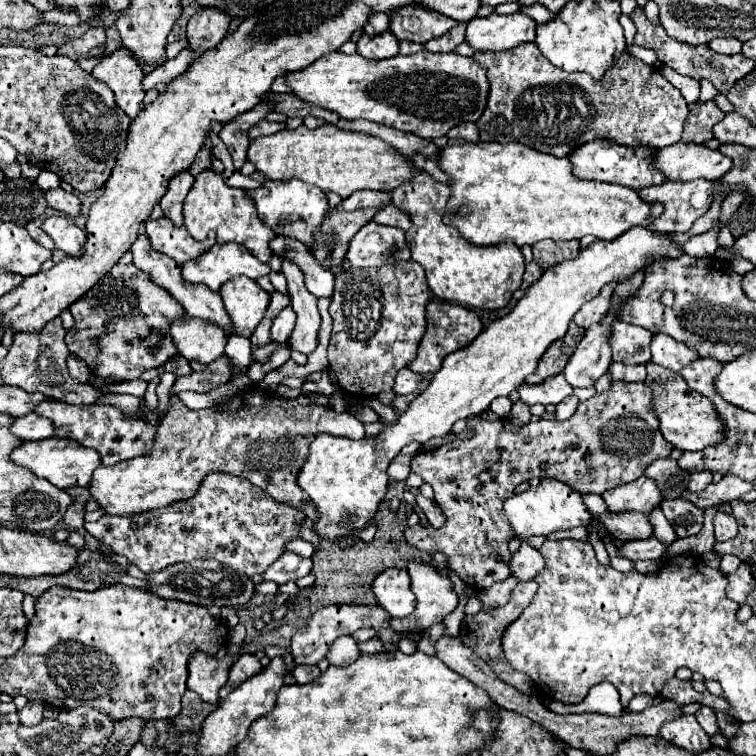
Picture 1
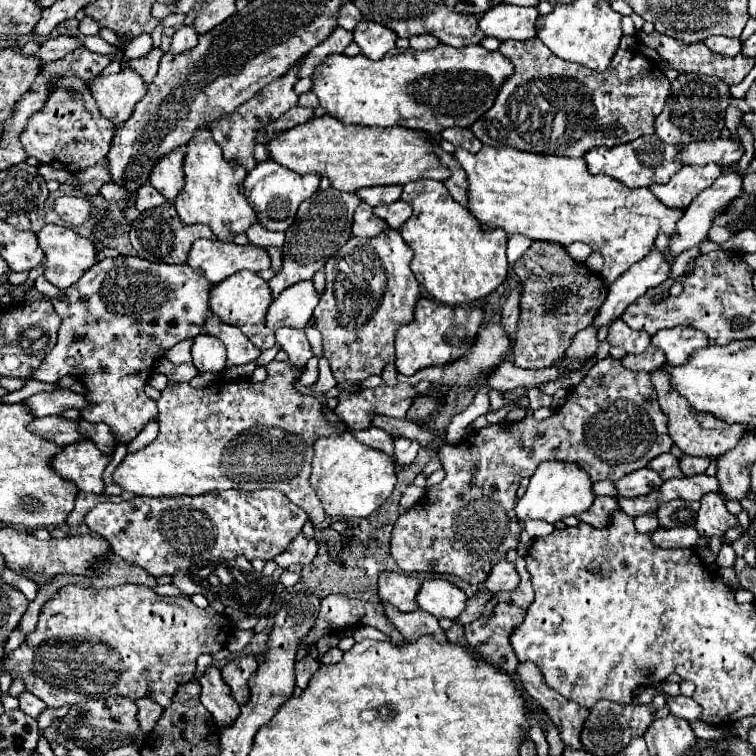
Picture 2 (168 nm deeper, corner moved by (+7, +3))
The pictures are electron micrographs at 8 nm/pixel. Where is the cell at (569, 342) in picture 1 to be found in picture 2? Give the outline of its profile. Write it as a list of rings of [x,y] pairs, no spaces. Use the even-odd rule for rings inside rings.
[[[536,240],[524,254],[514,262],[514,274],[520,278],[522,296],[520,296],[520,320],[514,332],[514,364],[520,368],[548,368],[554,362],[564,358],[566,348],[572,344],[572,338],[592,324],[596,310],[604,304],[608,290],[600,274],[588,270],[582,262],[576,262],[568,256],[564,246],[548,244]],[[562,292],[560,306],[552,314],[534,310],[532,304],[548,302],[548,294]]]

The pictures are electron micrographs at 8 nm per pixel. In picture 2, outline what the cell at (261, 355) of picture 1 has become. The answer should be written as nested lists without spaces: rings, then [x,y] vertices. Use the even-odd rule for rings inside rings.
[[[240,270],[236,274],[228,276],[220,284],[216,284],[210,294],[212,314],[216,314],[220,318],[220,322],[224,322],[224,324],[240,328],[250,338],[250,342],[260,350],[272,348],[276,344],[274,332],[266,328],[266,312],[268,312],[270,302],[272,302],[272,290],[268,286],[268,282],[264,282],[258,274],[248,272],[248,270]]]

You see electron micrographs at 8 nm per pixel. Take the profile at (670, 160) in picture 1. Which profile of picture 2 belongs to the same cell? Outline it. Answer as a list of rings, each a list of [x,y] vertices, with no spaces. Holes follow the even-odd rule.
[[[718,138],[710,142],[692,142],[682,148],[678,160],[684,164],[704,166],[708,162],[718,164],[720,168],[736,166],[744,154],[744,146],[740,140],[734,138]]]

